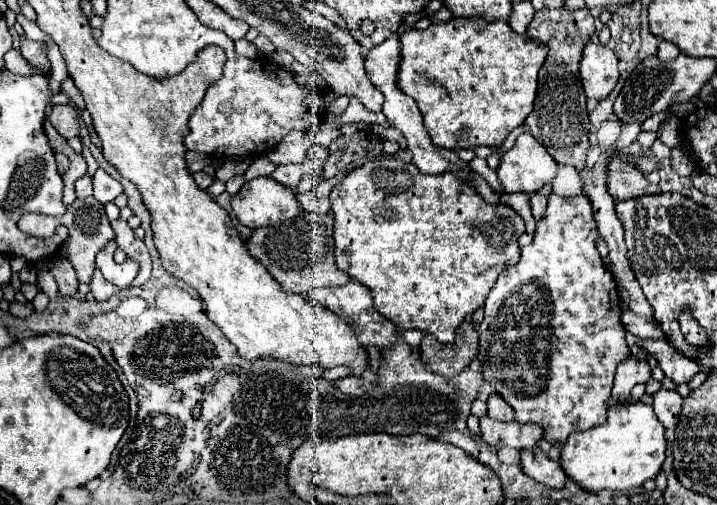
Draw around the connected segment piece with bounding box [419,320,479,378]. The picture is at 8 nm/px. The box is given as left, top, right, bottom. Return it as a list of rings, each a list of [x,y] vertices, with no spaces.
[[[469,320],[463,322],[459,326],[457,340],[451,346],[443,346],[441,342],[435,342],[435,338],[425,336],[419,350],[421,350],[421,362],[425,364],[427,370],[453,378],[463,368],[467,368],[479,352],[479,338],[475,324]]]

